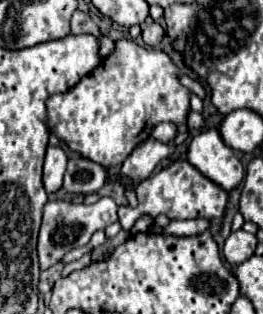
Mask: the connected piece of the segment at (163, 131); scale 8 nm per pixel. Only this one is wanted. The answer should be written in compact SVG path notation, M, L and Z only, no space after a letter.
M160 122L160 124L152 130L152 136L154 136L156 140L164 142L164 144L168 144L170 140L174 140L176 134L178 134L178 130L176 130L176 126L174 126L172 122Z

